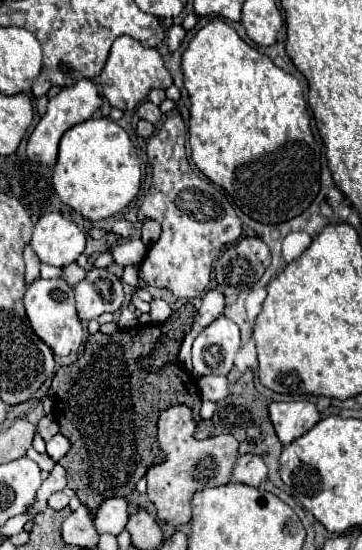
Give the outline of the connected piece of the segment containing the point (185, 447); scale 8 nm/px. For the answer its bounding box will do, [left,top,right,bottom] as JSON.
[148,405,238,525]

